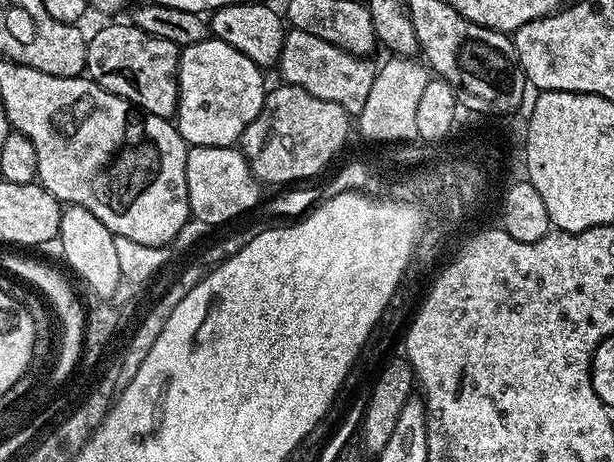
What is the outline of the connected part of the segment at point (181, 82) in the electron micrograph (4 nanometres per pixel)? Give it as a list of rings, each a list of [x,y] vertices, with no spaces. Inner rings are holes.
[[[211,36],[200,44],[181,47],[178,55],[176,125],[187,147],[234,146],[248,124],[256,120],[266,99],[268,85],[262,74],[263,67],[219,38]]]

